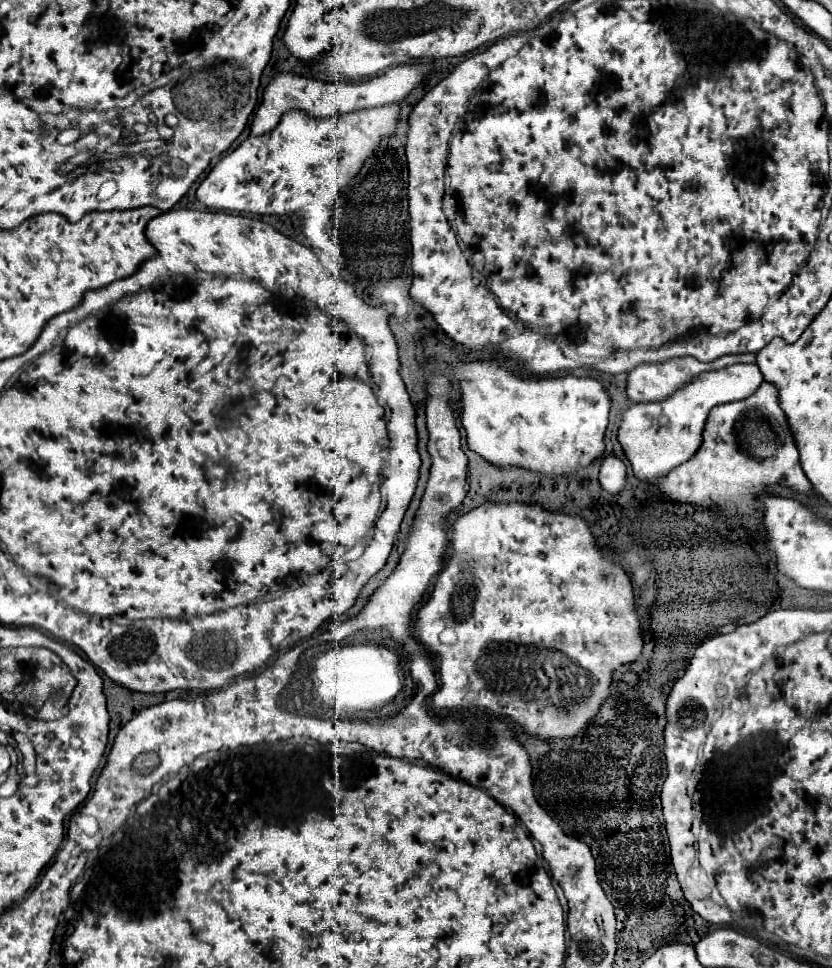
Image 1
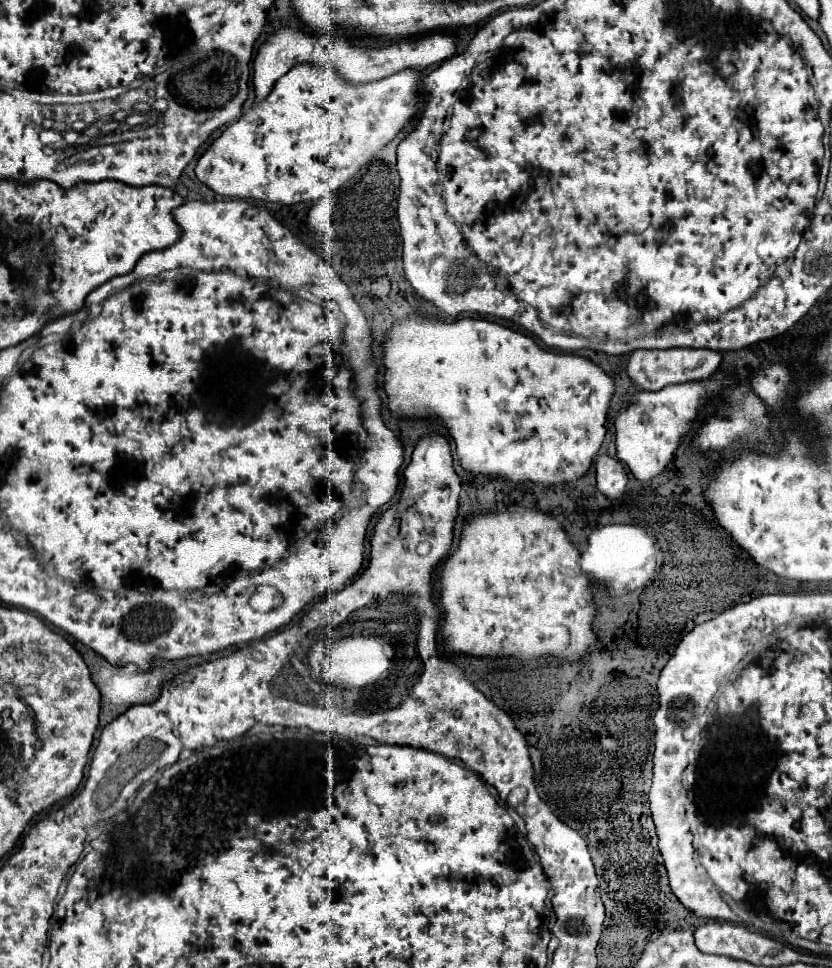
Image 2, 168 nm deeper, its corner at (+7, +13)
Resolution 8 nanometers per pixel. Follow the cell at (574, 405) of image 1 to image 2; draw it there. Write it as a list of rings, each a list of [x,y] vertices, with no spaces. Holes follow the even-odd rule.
[[[412,313],[410,317],[396,321],[392,329],[386,333],[386,339],[382,341],[382,355],[384,355],[384,391],[388,395],[390,411],[416,419],[416,417],[432,417],[438,419],[444,429],[448,429],[448,435],[456,443],[456,453],[460,459],[460,465],[464,471],[476,473],[476,475],[490,475],[490,477],[500,477],[510,483],[540,483],[540,485],[558,485],[558,483],[570,483],[580,477],[584,477],[592,465],[592,459],[600,451],[604,437],[606,437],[606,413],[610,407],[610,399],[614,395],[614,381],[610,375],[606,375],[598,365],[594,365],[590,359],[580,357],[580,355],[564,355],[564,353],[552,353],[548,349],[542,349],[532,337],[518,333],[506,325],[488,321],[488,319],[474,319],[474,317],[464,317],[456,321],[442,321],[438,317],[428,317],[428,315],[418,315]]]

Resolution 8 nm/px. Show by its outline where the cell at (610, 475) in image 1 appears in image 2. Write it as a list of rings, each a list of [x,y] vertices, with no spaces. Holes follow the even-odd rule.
[[[610,455],[598,457],[596,479],[598,479],[598,489],[610,499],[622,497],[624,487],[628,483],[628,475],[626,475],[624,465],[618,459],[612,459]]]

